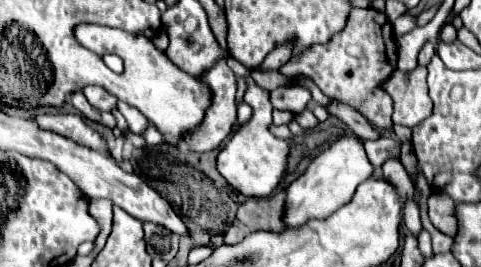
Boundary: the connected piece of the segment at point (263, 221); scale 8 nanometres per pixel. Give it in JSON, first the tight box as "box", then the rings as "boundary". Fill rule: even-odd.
{"box":[225,190,287,244],"boundary":[[[287,190],[275,192],[271,198],[247,198],[239,210],[237,218],[229,226],[225,234],[225,244],[237,244],[247,234],[257,230],[269,230],[269,232],[283,232],[283,208],[285,208],[285,196]]]}

